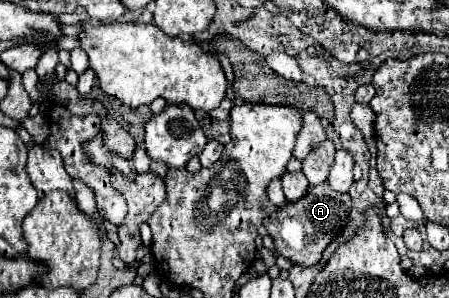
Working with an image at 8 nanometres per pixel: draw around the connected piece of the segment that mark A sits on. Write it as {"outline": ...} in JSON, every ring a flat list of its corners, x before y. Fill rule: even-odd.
{"outline":[[323,182,319,186,309,186,307,194,299,198,299,202,287,202,283,208,277,208,271,216,263,220,263,226,273,238,277,254,285,256,297,266,309,268,321,260,323,250,333,242,333,238,343,232,349,220,351,206,353,202,347,192,339,194,337,190,331,190,327,182]]}

